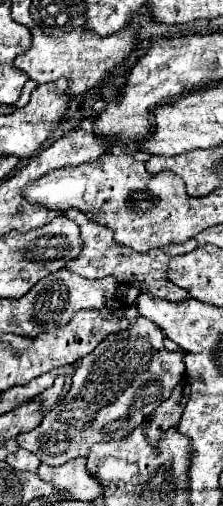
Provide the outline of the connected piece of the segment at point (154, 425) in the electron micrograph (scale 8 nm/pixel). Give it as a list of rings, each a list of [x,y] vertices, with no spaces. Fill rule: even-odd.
[[[182,381],[170,395],[170,399],[166,399],[146,421],[146,435],[148,439],[156,445],[160,435],[170,429],[172,425],[176,425],[180,421],[180,415],[188,403],[190,397],[190,385],[186,381]]]

